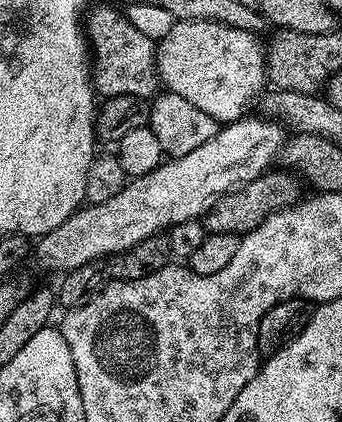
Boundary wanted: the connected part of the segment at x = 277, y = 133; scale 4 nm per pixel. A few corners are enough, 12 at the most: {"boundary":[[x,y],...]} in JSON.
{"boundary":[[267,116],[76,210],[34,243],[43,270],[124,254],[280,157]]}

